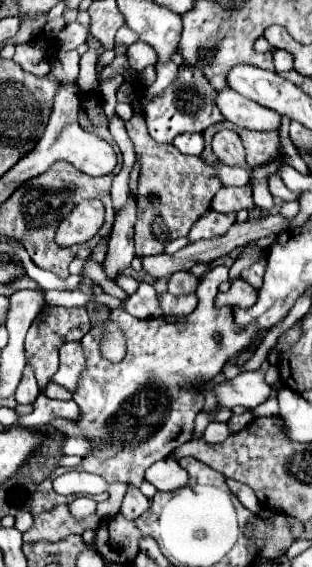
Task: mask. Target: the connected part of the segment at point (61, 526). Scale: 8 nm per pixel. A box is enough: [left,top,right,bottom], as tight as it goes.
[23,505,99,543]

